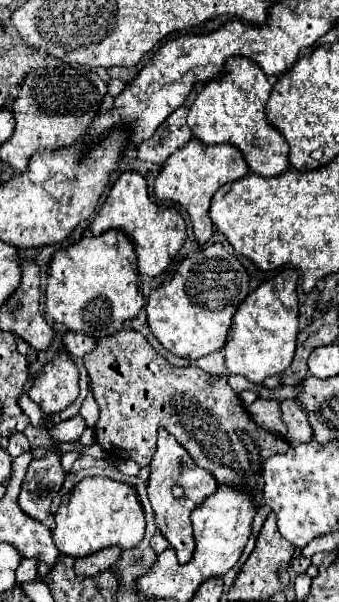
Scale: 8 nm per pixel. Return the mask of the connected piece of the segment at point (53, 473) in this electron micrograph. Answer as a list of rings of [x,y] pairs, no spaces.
[[[51,453],[43,459],[35,459],[29,465],[25,481],[21,483],[21,493],[17,497],[23,513],[35,521],[43,521],[49,515],[49,505],[59,493],[63,481],[65,469],[61,467],[59,455]]]

